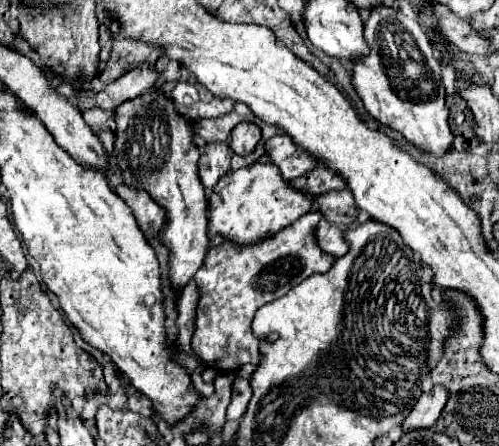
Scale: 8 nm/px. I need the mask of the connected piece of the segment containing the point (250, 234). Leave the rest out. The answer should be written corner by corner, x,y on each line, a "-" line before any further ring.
258,161
238,171
230,171
218,181
216,189
212,189
208,229
212,235
220,233
240,245
250,245
294,223
298,217
312,211
312,205
312,197
292,187
290,181
284,181
274,163

